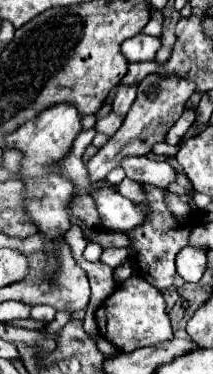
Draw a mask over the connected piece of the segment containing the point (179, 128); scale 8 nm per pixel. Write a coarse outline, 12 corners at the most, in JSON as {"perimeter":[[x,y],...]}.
{"perimeter":[[185,110],[165,137],[177,146],[196,119],[196,111]]}

